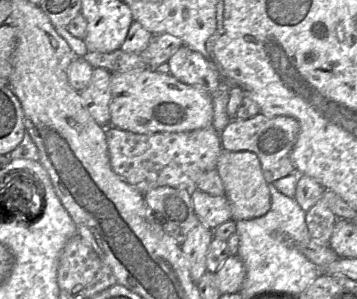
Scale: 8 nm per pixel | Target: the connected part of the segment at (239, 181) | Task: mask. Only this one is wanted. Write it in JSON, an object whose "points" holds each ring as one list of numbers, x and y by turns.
{"points":[[222,150,216,169,225,188,234,221,253,219,268,212,271,205,268,183,263,176,260,161,257,155,251,151]]}

